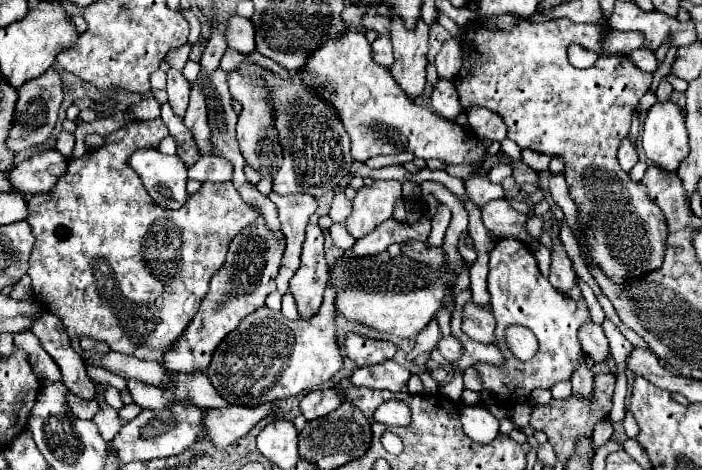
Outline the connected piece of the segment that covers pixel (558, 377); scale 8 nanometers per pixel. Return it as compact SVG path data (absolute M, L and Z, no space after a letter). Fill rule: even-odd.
M499 239L491 251L489 261L489 279L487 289L491 293L491 311L497 321L497 347L505 357L503 367L491 367L487 363L475 365L481 373L483 385L487 391L495 393L503 403L523 403L527 395L537 389L549 389L557 381L567 381L569 371L573 371L581 361L581 345L577 339L577 329L585 321L589 321L589 309L585 301L571 301L563 297L549 285L549 281L541 275L537 261L529 247L517 239ZM511 325L529 327L539 339L539 351L531 361L519 361L511 349L505 345L505 329Z

